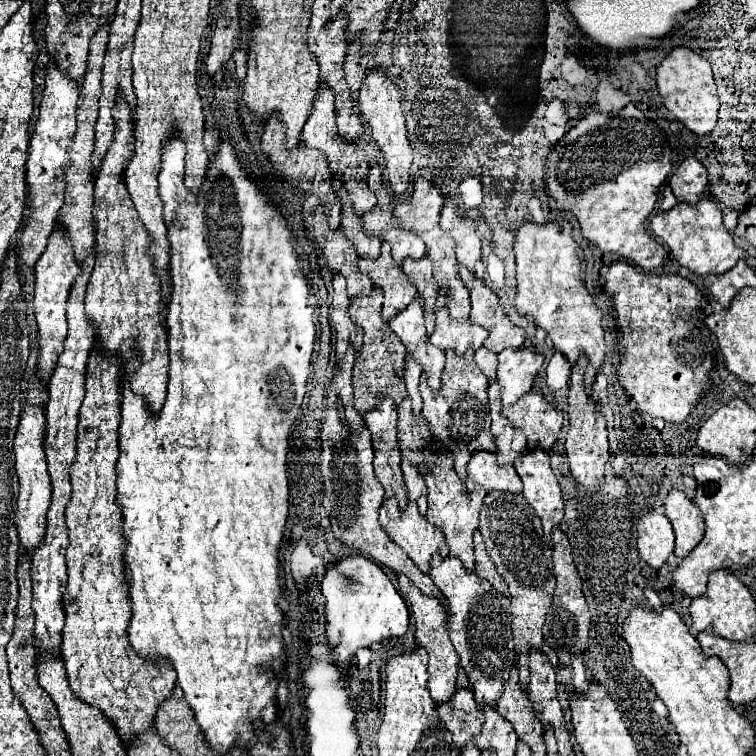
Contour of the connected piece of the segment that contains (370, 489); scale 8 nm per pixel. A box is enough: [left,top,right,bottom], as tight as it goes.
[320,346,446,604]

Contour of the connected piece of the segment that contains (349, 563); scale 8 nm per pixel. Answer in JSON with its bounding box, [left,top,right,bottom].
[322,556,408,662]

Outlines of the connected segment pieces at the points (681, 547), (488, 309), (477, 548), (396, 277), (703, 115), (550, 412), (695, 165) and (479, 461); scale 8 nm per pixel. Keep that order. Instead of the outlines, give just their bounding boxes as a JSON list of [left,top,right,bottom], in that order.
[[664,490,704,558],[460,266,526,354],[474,532,508,596],[358,242,418,322],[656,46,718,136],[502,392,562,450],[670,158,708,204],[466,452,522,492]]

